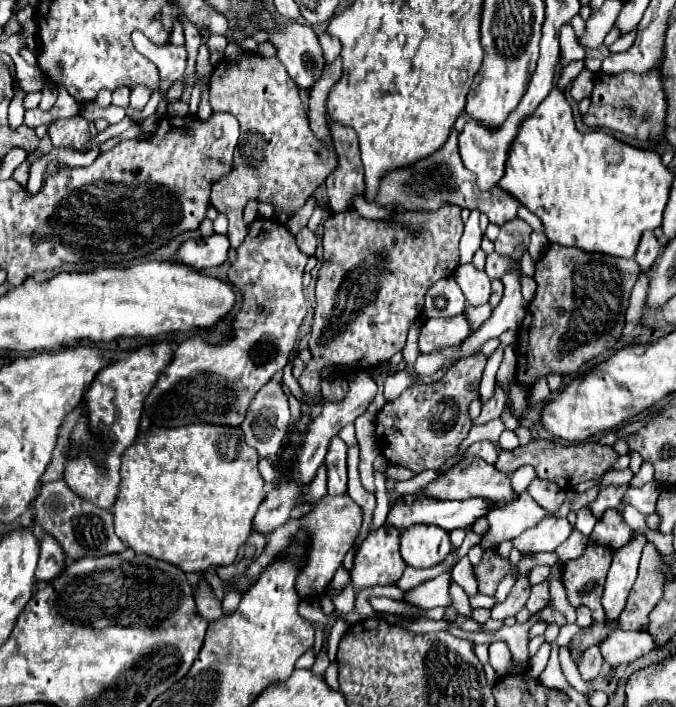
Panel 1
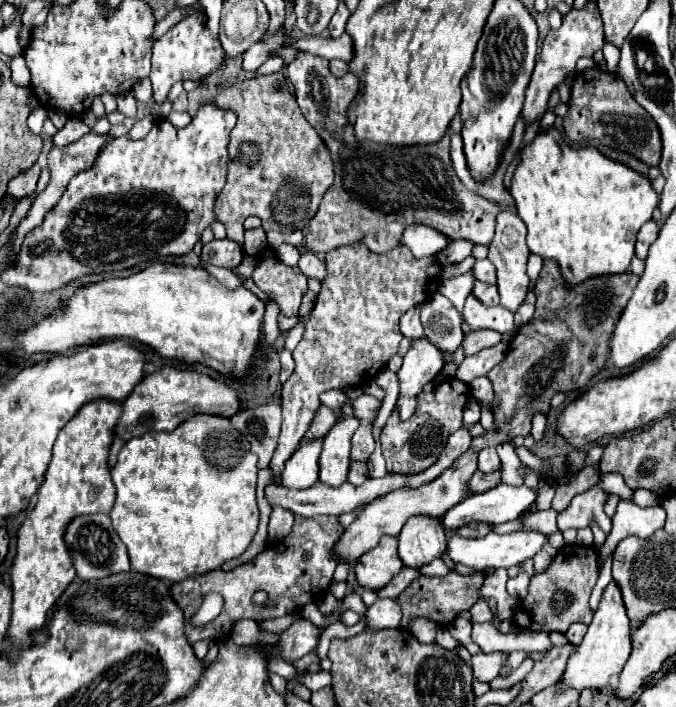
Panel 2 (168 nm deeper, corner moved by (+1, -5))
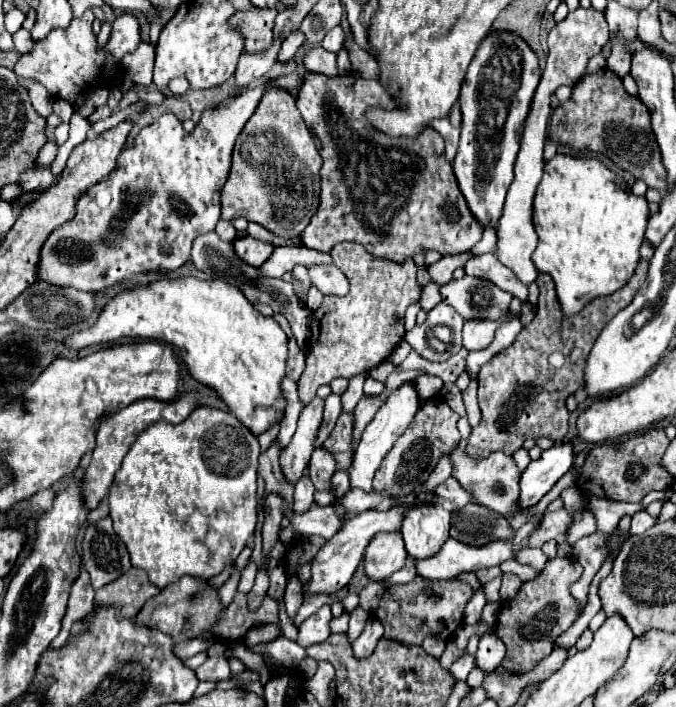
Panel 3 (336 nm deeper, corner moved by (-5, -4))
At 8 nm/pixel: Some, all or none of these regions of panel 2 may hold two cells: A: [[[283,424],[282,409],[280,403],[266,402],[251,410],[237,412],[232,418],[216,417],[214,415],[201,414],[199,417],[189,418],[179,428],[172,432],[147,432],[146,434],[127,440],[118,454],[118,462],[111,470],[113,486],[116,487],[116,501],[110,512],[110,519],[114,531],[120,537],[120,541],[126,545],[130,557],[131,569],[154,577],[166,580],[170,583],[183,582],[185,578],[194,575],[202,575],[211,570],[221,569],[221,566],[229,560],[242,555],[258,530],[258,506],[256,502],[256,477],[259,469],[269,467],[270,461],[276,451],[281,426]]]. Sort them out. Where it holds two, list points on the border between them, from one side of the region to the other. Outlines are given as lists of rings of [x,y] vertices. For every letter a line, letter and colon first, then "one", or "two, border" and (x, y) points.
A: two, border (229, 419), (249, 444), (250, 450), (257, 458), (256, 465), (259, 468)

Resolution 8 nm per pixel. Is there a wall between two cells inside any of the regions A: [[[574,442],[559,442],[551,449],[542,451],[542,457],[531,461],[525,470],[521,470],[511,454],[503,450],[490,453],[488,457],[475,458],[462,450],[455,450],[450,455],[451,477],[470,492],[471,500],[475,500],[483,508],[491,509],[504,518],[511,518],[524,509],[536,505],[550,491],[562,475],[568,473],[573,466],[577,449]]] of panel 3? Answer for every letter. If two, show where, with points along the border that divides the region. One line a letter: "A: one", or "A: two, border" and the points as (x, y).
A: two, border (523, 470), (518, 482), (520, 492), (518, 505), (522, 509)

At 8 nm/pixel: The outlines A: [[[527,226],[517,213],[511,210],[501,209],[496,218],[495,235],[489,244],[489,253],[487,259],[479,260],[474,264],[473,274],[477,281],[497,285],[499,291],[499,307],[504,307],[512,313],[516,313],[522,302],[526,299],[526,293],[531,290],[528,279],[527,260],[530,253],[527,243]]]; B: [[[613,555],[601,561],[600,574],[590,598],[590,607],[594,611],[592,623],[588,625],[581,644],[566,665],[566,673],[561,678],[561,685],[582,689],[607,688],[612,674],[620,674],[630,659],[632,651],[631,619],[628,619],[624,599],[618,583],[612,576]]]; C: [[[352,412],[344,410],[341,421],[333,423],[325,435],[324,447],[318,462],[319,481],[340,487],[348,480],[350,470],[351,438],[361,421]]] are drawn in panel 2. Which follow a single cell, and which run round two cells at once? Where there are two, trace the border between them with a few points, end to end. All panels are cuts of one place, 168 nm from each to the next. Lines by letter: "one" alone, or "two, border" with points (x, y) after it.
A: two, border (486, 259), (495, 268), (497, 284)
B: two, border (612, 581), (603, 589), (595, 611)
C: one

